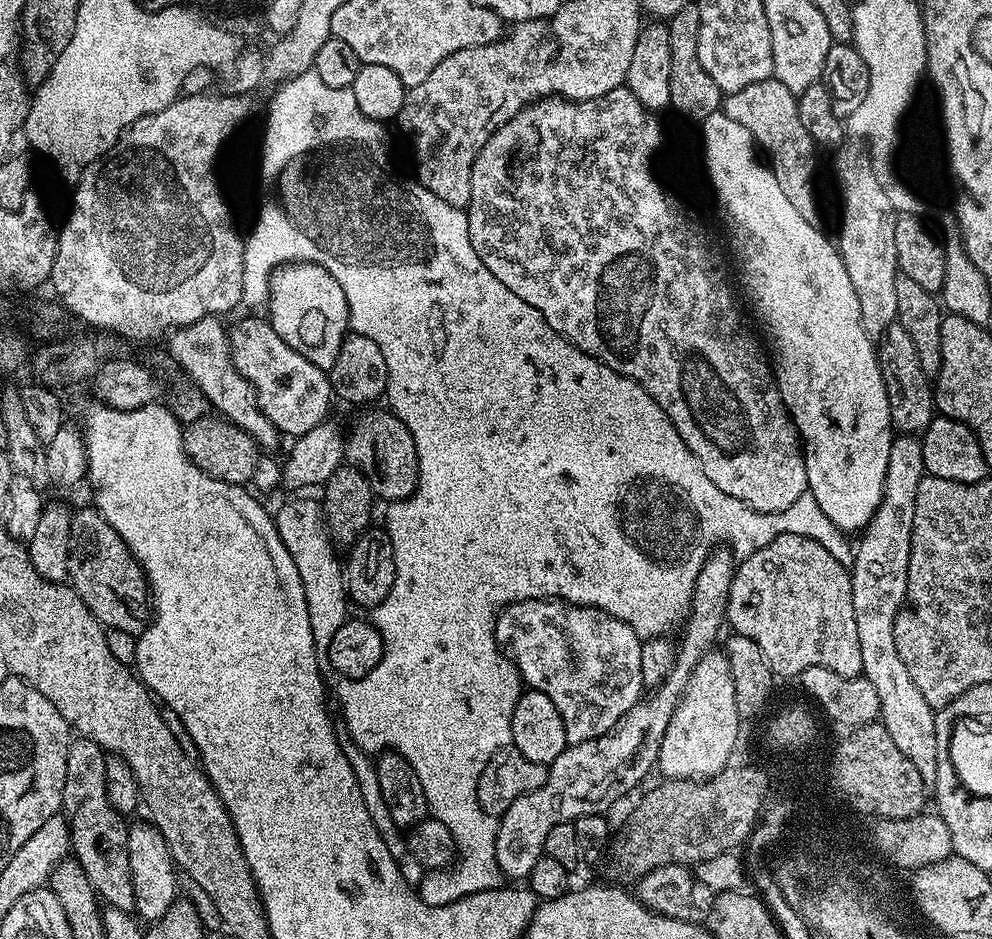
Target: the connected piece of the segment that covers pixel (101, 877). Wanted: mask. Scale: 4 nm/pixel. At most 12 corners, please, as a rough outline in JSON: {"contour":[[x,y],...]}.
{"contour":[[71,741],[63,815],[71,855],[107,907],[135,913],[125,817],[105,751]]}

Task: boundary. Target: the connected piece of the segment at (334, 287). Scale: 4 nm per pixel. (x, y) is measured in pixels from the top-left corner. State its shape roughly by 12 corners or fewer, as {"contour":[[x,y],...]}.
{"contour":[[311,262],[277,268],[266,311],[286,346],[332,369],[346,294]]}

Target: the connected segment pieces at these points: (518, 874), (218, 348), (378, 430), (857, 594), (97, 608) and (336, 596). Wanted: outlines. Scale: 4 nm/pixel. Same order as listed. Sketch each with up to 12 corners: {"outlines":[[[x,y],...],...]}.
{"outlines":[[[727,546],[694,581],[676,661],[598,739],[569,744],[496,825],[523,881],[546,834],[604,814],[657,767],[662,738],[726,624]],[[204,316],[167,333],[168,352],[219,415],[276,450],[232,361],[225,321]],[[390,410],[347,429],[347,463],[384,502],[416,489],[412,430]],[[900,434],[850,565],[879,723],[936,778],[936,712],[894,643],[908,598],[920,440]],[[95,507],[73,511],[70,587],[105,629],[140,634],[150,585]],[[321,501],[275,509],[317,653],[349,619],[346,572]]]}

